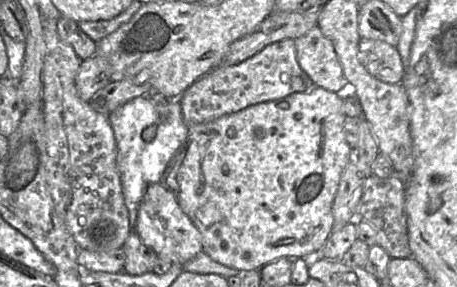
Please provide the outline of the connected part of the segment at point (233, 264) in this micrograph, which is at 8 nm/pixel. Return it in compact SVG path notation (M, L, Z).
M318 25L304 35L294 39L297 62L309 76L314 86L303 92L295 92L278 100L271 100L251 105L240 111L223 115L209 122L190 126L185 144L177 151L164 172L162 183L172 191L184 213L190 218L202 236L202 251L214 261L239 271L260 270L264 265L281 257L298 259L321 249L333 231L332 203L337 192L340 177L352 158L351 148L345 140L342 112L342 99L336 92L347 85L342 67L337 58L332 42L321 32Z

